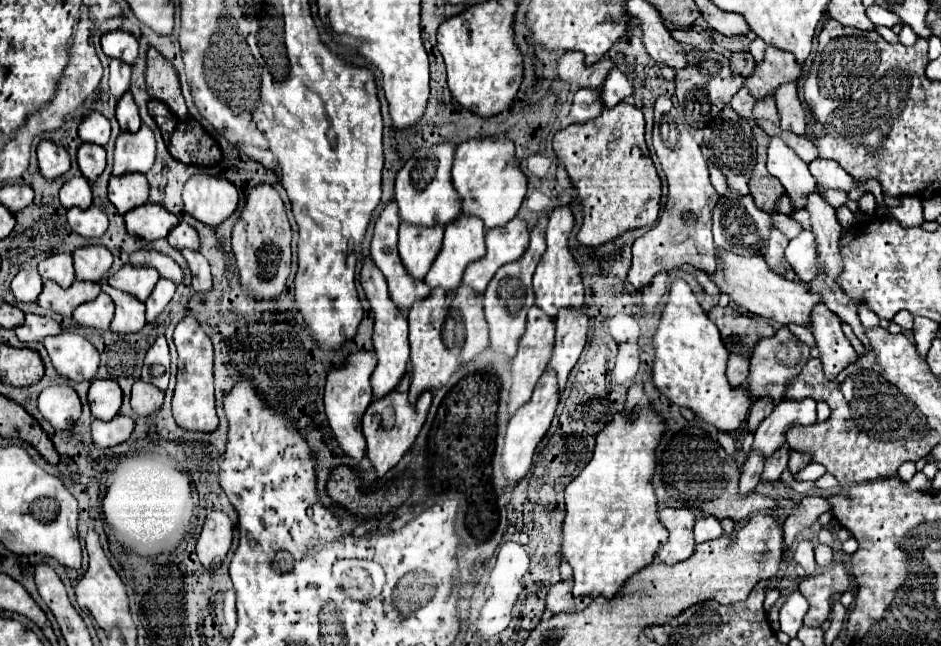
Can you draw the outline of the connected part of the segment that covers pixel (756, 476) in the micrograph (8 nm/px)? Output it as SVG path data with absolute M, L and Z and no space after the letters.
M750 454L742 466L742 478L740 478L740 492L752 492L758 482L760 482L760 474L764 470L764 458L760 458L760 454Z

